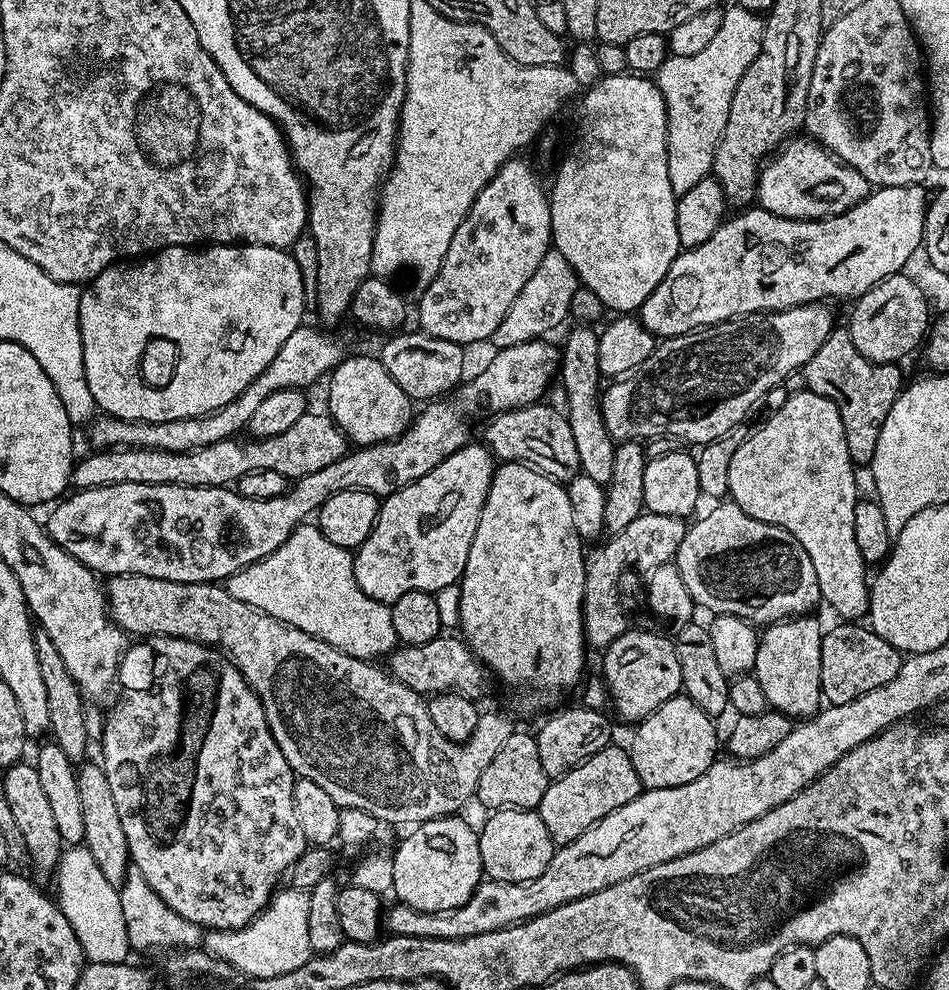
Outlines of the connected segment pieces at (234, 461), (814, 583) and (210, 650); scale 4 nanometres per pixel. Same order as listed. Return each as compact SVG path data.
M309 410L305 416L298 418L298 422L294 422L294 426L290 426L290 430L283 434L274 434L265 440L233 438L182 454L145 448L92 450L81 464L79 461L73 467L71 483L76 484L77 489L114 486L122 482L223 488L235 485L242 474L250 474L254 470L278 470L278 474L295 482L306 474L314 474L314 470L330 466L330 462L338 462L338 458L342 458L344 453L349 451L350 444L342 429L332 421L331 416L320 412Z
M722 502L707 518L695 522L685 531L682 538L682 546L678 546L676 551L675 564L678 566L678 574L682 574L682 582L686 582L686 590L690 590L693 605L709 608L712 614L730 614L743 620L748 620L754 626L767 626L777 624L779 620L790 620L794 616L802 616L813 611L815 604L821 603L820 591L818 590L818 578L814 575L814 566L810 563L810 558L806 550L787 532L770 522L762 522L758 518L750 518L746 510L742 510L736 504L731 502Z
M146 636L137 639L120 660L118 696L119 692L120 701L112 709L107 709L104 733L98 741L98 747L101 756L99 759L106 770L106 779L110 782L114 807L118 810L118 819L121 820L122 831L126 834L131 863L142 872L143 878L146 878L146 882L162 901L166 902L166 906L170 906L187 922L197 924L201 930L225 932L246 926L276 895L290 866L294 866L294 862L298 862L298 858L302 858L302 854L310 846L306 834L302 834L298 813L294 810L294 786L298 777L290 762L286 762L282 750L278 750L274 734L270 734L262 702L256 697L255 690L249 686L244 675L220 649L213 648L211 644L199 644L197 640L183 640L177 636Z

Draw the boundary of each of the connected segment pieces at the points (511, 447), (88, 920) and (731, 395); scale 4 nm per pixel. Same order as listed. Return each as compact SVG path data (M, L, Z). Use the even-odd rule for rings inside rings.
M537 402L509 412L495 413L484 428L482 440L497 461L527 464L551 480L567 482L581 475L574 434L568 432L567 415L563 411L555 412L544 403Z
M71 845L60 855L54 873L56 901L82 944L85 959L93 964L119 964L127 961L131 944L127 936L117 885L103 877L98 862L84 845Z
M827 303L799 304L781 312L752 312L708 328L698 328L681 336L669 336L657 343L654 354L646 358L627 378L617 379L603 389L600 398L606 430L616 442L645 442L656 437L668 437L685 444L703 446L717 440L734 426L749 419L748 411L755 409L772 388L779 388L792 372L803 369L818 346L832 333L834 321Z

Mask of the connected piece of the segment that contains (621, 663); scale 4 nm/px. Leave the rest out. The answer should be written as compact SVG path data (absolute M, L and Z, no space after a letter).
M629 630L623 632L614 642L610 642L607 648L603 649L604 673L602 679L608 690L611 707L616 707L616 712L624 720L639 722L649 716L662 702L681 695L682 692L682 666L678 666L678 654L676 645L667 636L659 636L647 630Z

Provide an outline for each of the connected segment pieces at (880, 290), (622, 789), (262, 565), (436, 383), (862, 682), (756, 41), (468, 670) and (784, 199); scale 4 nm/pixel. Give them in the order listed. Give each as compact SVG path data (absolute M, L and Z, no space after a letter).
M901 274L888 276L879 280L867 294L859 297L851 305L852 317L846 321L846 327L854 346L858 346L858 354L862 354L873 364L894 364L903 361L903 356L908 356L912 351L921 347L922 341L927 337L930 327L930 307L918 286Z
M609 746L598 750L586 762L574 766L566 774L555 777L549 783L546 794L542 794L542 802L538 809L542 822L546 822L546 830L550 830L550 838L563 846L574 842L588 828L593 828L606 814L626 806L635 796L639 796L642 785L634 770L634 762L629 749Z
M305 522L292 531L290 538L286 538L274 554L228 577L226 587L238 602L246 602L246 606L254 606L290 626L298 626L298 630L306 630L306 634L314 634L314 638L325 640L354 658L372 662L377 659L375 656L387 657L397 647L398 641L394 634L391 607L370 598L360 589L354 578L353 559L349 549L334 546L334 542L323 536L315 523Z
M419 330L408 331L389 335L385 339L388 341L385 342L384 349L378 352L378 359L386 366L386 374L390 374L390 378L402 386L402 390L413 402L431 402L451 393L466 376L465 349L454 342L427 336Z
M840 622L837 628L825 631L822 635L822 650L820 651L820 695L828 704L841 704L854 702L854 698L862 698L862 694L870 694L870 690L878 690L878 686L886 686L894 674L898 674L902 663L902 653L890 642L886 642L879 634L872 631L871 627L860 622Z
M733 3L723 9L722 26L718 26L718 34L699 54L693 56L669 55L666 62L654 77L660 87L662 98L666 102L668 115L668 169L670 170L670 186L674 194L681 196L686 190L693 188L698 182L709 179L712 170L712 159L716 153L716 144L726 130L726 118L730 118L730 102L734 98L734 90L738 90L738 82L742 82L742 74L758 58L762 50L765 17L759 12L751 12Z
M441 634L422 646L410 644L397 647L387 657L386 668L398 682L410 686L410 690L415 692L421 694L457 692L475 701L479 701L480 696L487 694L488 680L490 681L488 669L480 663L480 659L469 650L459 635Z
M796 138L785 143L761 167L760 177L756 179L756 200L759 207L766 209L770 214L781 216L787 220L829 220L831 216L837 216L854 206L858 206L858 202L862 202L868 197L870 185L866 178L862 178L862 174L858 174L858 170L842 163L831 152L824 151L819 144L811 139L800 139Z

